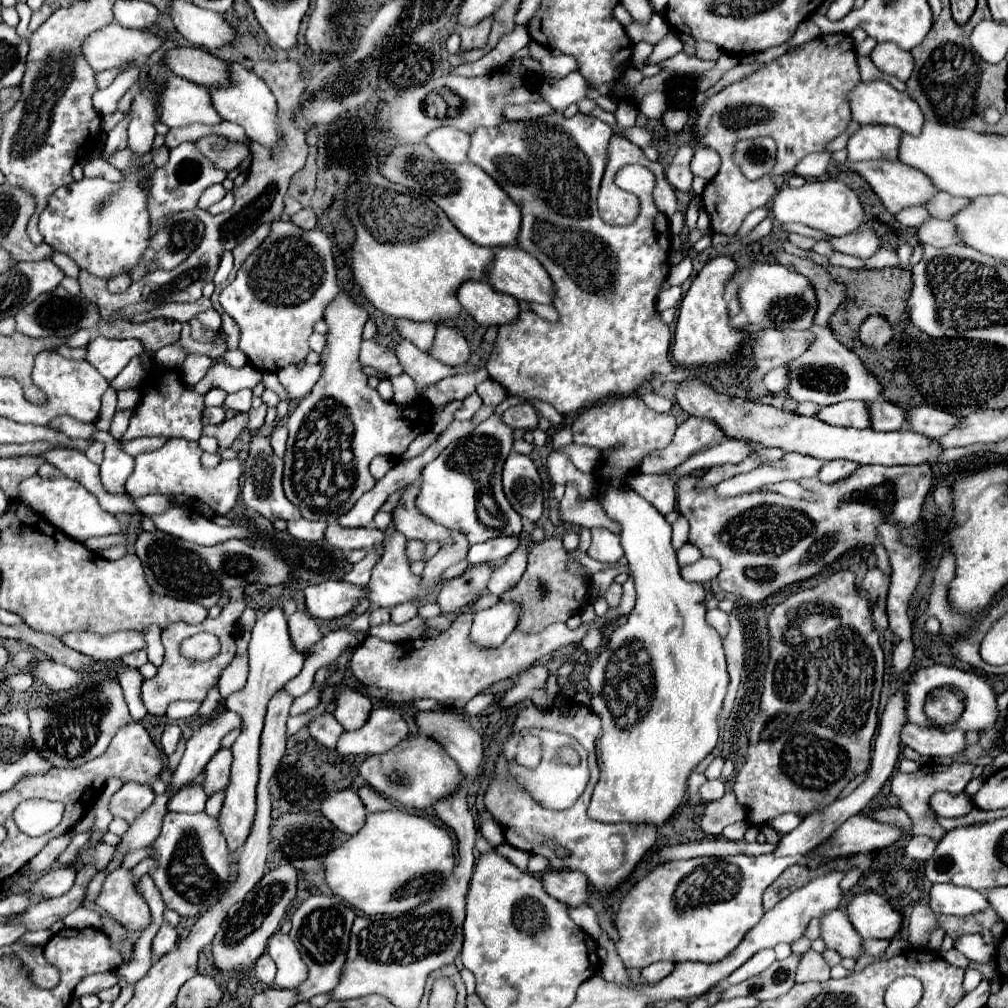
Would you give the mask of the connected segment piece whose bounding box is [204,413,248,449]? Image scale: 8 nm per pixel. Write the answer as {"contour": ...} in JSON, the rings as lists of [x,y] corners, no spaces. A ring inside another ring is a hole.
{"contour":[[[238,413],[232,419],[226,419],[220,425],[212,425],[212,427],[204,427],[204,433],[214,435],[218,439],[218,449],[228,449],[232,445],[232,441],[238,437],[238,433],[244,429],[248,415],[246,413]]]}

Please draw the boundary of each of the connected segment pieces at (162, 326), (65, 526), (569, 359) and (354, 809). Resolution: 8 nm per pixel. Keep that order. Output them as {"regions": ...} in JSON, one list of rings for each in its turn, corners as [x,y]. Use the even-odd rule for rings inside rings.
{"regions":[[[[152,319],[144,323],[120,321],[120,323],[98,323],[98,333],[114,339],[138,339],[148,351],[158,351],[164,345],[180,339],[180,323],[170,319]]],[[[32,475],[20,483],[18,497],[30,509],[34,509],[36,513],[42,513],[54,527],[58,527],[68,537],[78,539],[78,541],[92,537],[92,535],[110,535],[110,533],[122,531],[116,517],[102,511],[102,507],[98,505],[98,499],[90,491],[86,491],[80,483],[68,479],[66,475],[56,475],[54,479]]],[[[558,111],[540,119],[506,121],[500,127],[478,127],[470,133],[468,161],[482,167],[520,207],[522,225],[518,245],[534,255],[552,277],[552,305],[558,311],[558,321],[554,323],[542,321],[531,311],[521,311],[514,322],[502,325],[486,369],[508,395],[520,395],[524,399],[536,397],[550,403],[562,415],[574,415],[574,411],[614,393],[634,393],[650,375],[668,375],[674,371],[668,359],[670,331],[654,309],[660,283],[670,269],[668,218],[656,209],[652,199],[642,199],[640,213],[630,225],[616,227],[600,219],[596,191],[604,173],[610,135],[612,129],[596,117],[576,113],[568,119]],[[656,226],[665,226],[665,234],[658,232]]],[[[342,789],[326,795],[320,801],[322,815],[346,835],[354,835],[364,825],[364,815],[368,813],[360,803],[354,789]]]]}

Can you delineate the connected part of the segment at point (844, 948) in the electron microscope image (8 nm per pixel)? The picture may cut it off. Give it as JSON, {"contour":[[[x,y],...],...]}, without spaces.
{"contour":[[[842,909],[828,911],[820,917],[820,937],[826,947],[838,951],[842,957],[858,959],[862,955],[862,937],[856,935],[856,929],[850,927],[848,917]]]}

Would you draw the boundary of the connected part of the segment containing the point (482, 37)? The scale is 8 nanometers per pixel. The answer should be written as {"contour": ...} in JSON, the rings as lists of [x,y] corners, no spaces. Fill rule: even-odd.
{"contour":[[[486,17],[484,21],[480,21],[480,23],[472,25],[472,27],[458,25],[458,35],[462,37],[460,49],[476,49],[476,47],[484,47],[484,45],[488,43],[490,27],[492,27],[492,17]]]}

